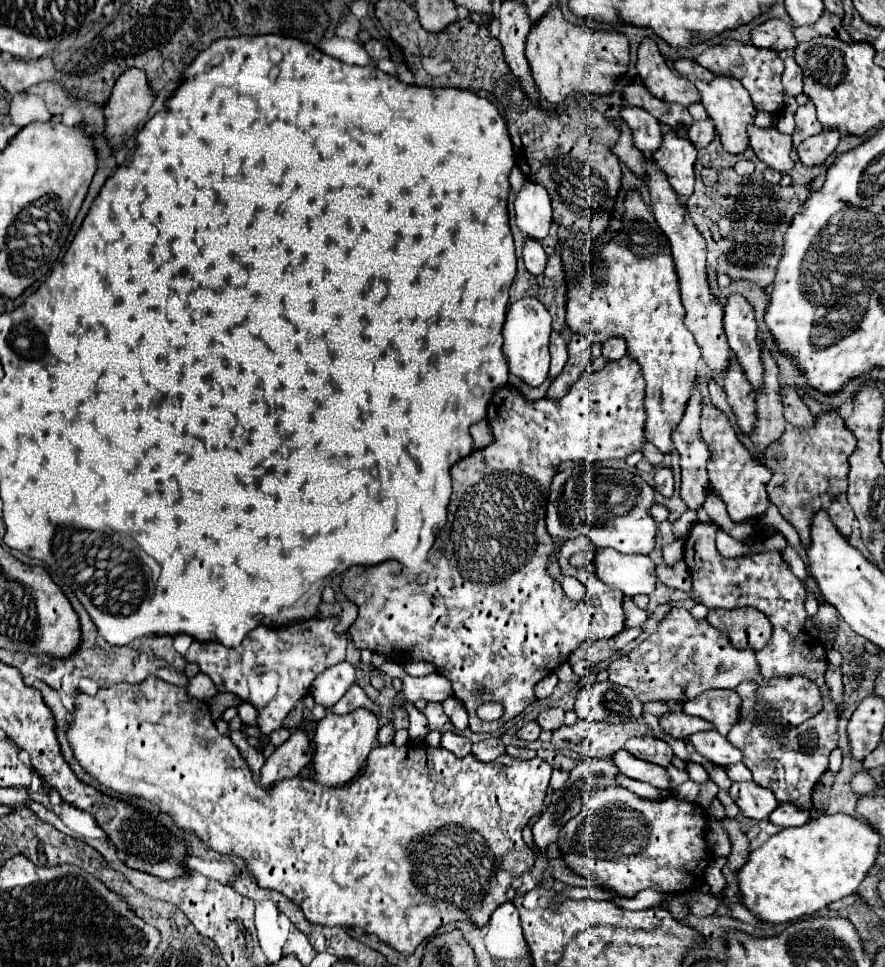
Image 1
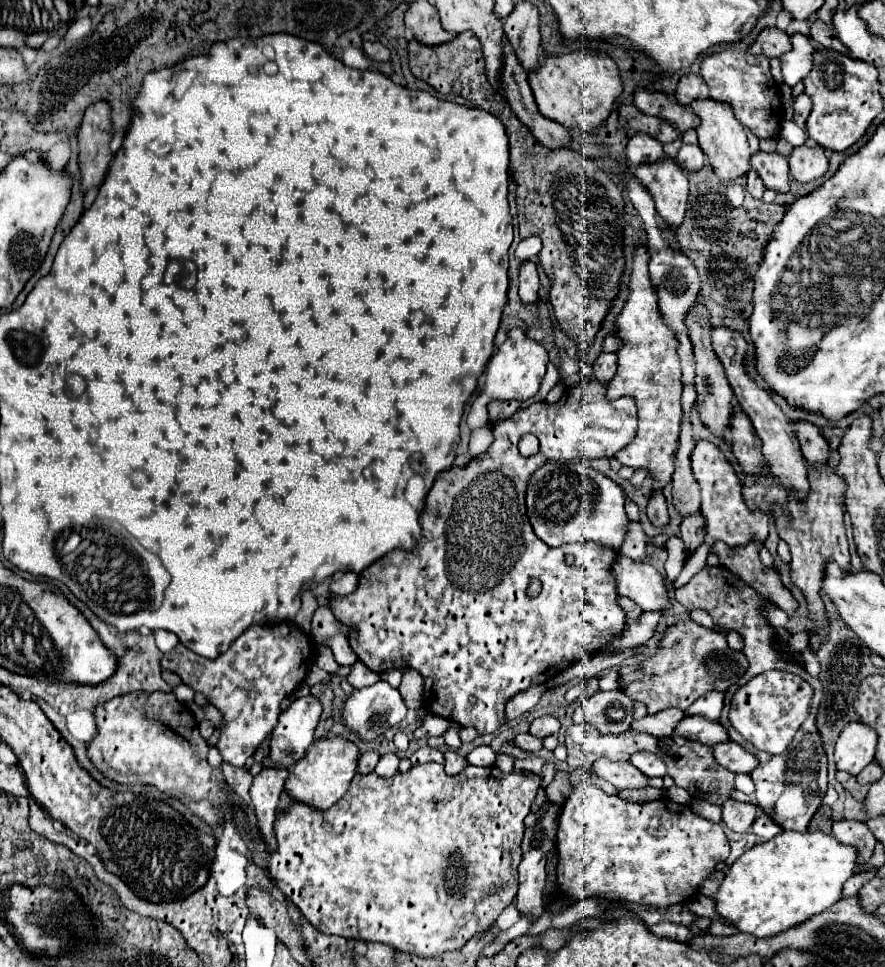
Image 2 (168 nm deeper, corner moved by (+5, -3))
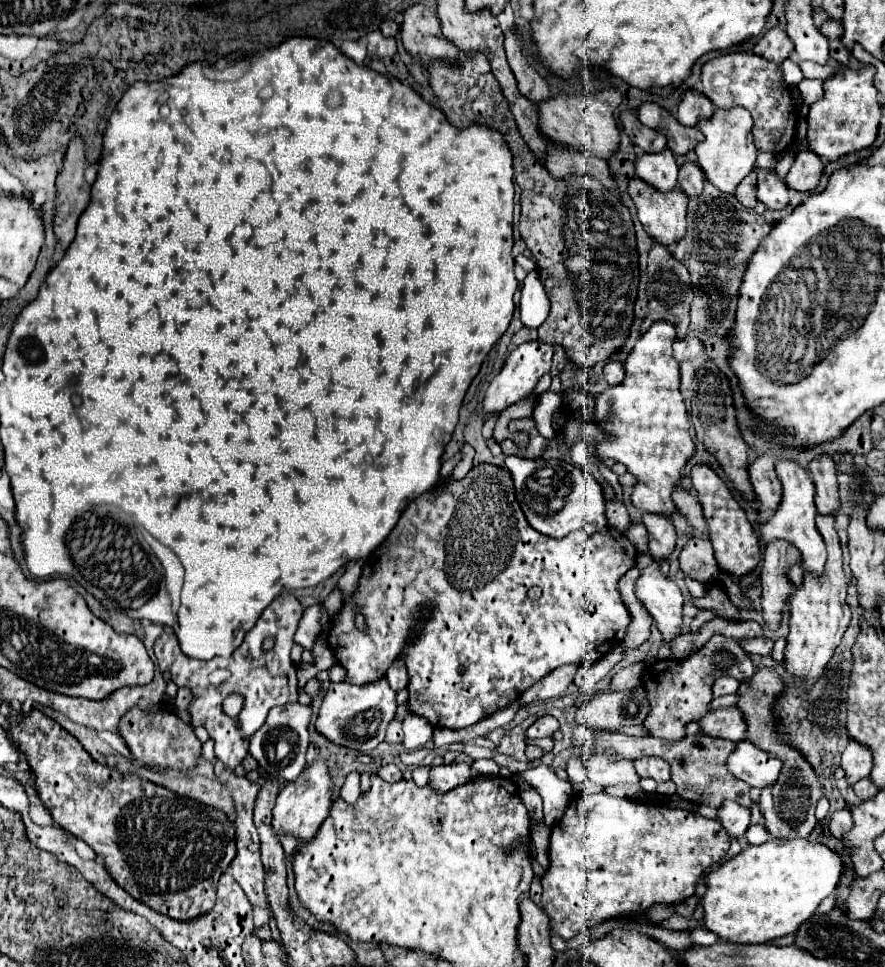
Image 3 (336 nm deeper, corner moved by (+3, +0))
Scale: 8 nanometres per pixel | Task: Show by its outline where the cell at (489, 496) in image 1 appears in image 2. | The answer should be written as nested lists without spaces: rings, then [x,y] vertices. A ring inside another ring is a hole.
[[[582,380],[576,388],[566,388],[566,392],[564,392],[564,396],[556,402],[556,404],[546,404],[546,402],[538,402],[538,404],[532,404],[532,406],[528,406],[528,408],[524,408],[524,410],[518,410],[512,418],[508,418],[508,420],[504,420],[504,422],[498,422],[498,424],[494,424],[492,426],[492,432],[494,432],[494,442],[490,444],[490,448],[484,452],[484,454],[480,454],[480,456],[476,456],[468,466],[464,466],[464,468],[450,468],[450,470],[444,470],[444,472],[440,472],[438,476],[436,476],[436,482],[434,482],[434,486],[430,488],[430,492],[428,492],[428,496],[426,496],[426,504],[424,504],[424,510],[422,510],[422,514],[420,514],[420,526],[422,526],[422,536],[420,536],[420,542],[416,542],[416,548],[412,548],[412,550],[402,550],[400,552],[400,548],[398,550],[394,550],[394,552],[388,552],[386,556],[382,556],[380,560],[376,560],[376,564],[370,564],[364,572],[360,572],[360,576],[358,576],[358,588],[350,594],[350,596],[344,596],[344,598],[334,598],[332,600],[332,604],[330,604],[330,610],[334,612],[334,616],[344,624],[344,626],[348,626],[350,630],[348,630],[348,642],[350,642],[350,646],[352,646],[352,650],[356,652],[356,656],[358,656],[358,660],[360,662],[364,662],[366,666],[368,666],[368,670],[372,670],[372,672],[376,672],[376,674],[382,674],[382,672],[386,672],[386,670],[390,670],[390,668],[414,668],[414,670],[418,670],[420,674],[422,674],[422,678],[424,678],[424,708],[430,712],[430,714],[436,714],[436,716],[442,716],[442,718],[448,718],[448,720],[452,720],[452,722],[456,722],[456,724],[460,724],[460,726],[472,726],[472,728],[476,728],[480,734],[490,734],[490,732],[496,732],[502,724],[504,724],[504,706],[506,706],[506,702],[514,696],[514,694],[518,694],[518,692],[522,692],[522,690],[526,690],[526,688],[530,688],[530,686],[534,686],[534,684],[544,684],[544,682],[548,682],[548,680],[552,680],[554,676],[558,676],[564,668],[568,668],[570,664],[574,664],[574,662],[578,662],[578,660],[582,660],[582,658],[588,658],[588,656],[592,656],[592,654],[596,654],[596,652],[600,652],[604,646],[608,646],[608,642],[612,640],[612,638],[616,638],[622,630],[624,630],[624,626],[626,626],[626,614],[624,614],[624,610],[618,606],[618,602],[616,602],[616,598],[618,598],[618,594],[616,594],[616,584],[614,584],[614,572],[612,572],[612,564],[616,562],[616,556],[618,554],[614,554],[614,550],[610,548],[610,546],[604,546],[604,544],[596,544],[596,542],[578,542],[578,544],[572,544],[572,548],[550,548],[550,546],[546,546],[534,532],[532,532],[532,526],[530,526],[530,522],[528,522],[528,516],[526,516],[526,506],[524,506],[524,492],[526,492],[526,484],[528,484],[528,476],[536,470],[536,468],[540,468],[542,464],[546,464],[548,460],[572,460],[572,458],[588,458],[588,460],[592,460],[592,458],[612,458],[620,448],[624,448],[624,446],[628,446],[632,440],[634,440],[634,436],[636,436],[636,424],[638,424],[638,416],[636,416],[636,406],[634,406],[634,400],[630,398],[630,396],[624,396],[624,398],[620,398],[620,400],[614,400],[614,402],[608,402],[606,400],[606,384],[602,384],[602,382],[598,382],[598,380]],[[522,434],[534,434],[538,440],[540,440],[540,450],[538,450],[538,454],[534,454],[534,456],[530,456],[530,458],[522,458],[520,456],[520,452],[518,452],[518,442],[520,442],[520,438],[522,438]],[[568,554],[572,554],[574,558],[576,558],[576,562],[574,562],[574,566],[568,566],[566,564],[566,556]],[[532,578],[538,578],[540,582],[542,582],[542,592],[540,592],[540,596],[538,598],[528,598],[526,596],[526,588],[528,588],[528,584],[530,584],[530,580]]]

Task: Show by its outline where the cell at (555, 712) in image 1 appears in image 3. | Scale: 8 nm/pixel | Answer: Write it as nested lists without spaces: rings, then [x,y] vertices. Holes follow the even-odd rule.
[[[544,715],[540,717],[536,723],[532,723],[528,729],[526,729],[526,737],[528,739],[536,739],[536,737],[552,737],[552,733],[560,727],[558,719],[552,717],[552,715]]]

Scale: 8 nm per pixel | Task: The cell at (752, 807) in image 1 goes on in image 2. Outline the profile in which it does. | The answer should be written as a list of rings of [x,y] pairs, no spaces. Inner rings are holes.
[[[728,800],[728,804],[722,806],[722,822],[734,832],[748,832],[752,822],[756,820],[756,814],[758,814],[756,804]]]

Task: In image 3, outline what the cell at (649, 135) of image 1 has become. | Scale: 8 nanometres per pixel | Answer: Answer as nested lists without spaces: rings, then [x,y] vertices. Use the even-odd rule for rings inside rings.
[[[664,149],[662,153],[640,155],[636,159],[636,175],[654,185],[658,191],[674,189],[678,177],[678,165],[674,153],[670,153],[670,149]]]

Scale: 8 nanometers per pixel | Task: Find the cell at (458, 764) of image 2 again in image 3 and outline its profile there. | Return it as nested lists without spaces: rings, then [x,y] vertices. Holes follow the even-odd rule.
[[[450,763],[450,765],[434,767],[430,771],[432,787],[438,789],[440,793],[444,793],[448,789],[454,789],[454,787],[466,783],[470,777],[472,777],[470,763]]]

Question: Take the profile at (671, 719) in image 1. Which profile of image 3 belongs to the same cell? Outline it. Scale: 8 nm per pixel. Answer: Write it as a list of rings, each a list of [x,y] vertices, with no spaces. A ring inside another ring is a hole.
[[[736,707],[716,709],[706,713],[706,717],[702,717],[700,731],[712,737],[722,737],[732,743],[738,743],[744,739],[746,723],[742,719],[742,713]]]

